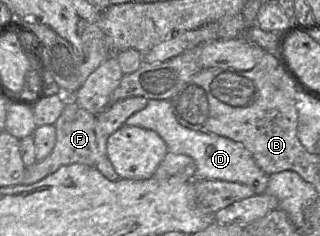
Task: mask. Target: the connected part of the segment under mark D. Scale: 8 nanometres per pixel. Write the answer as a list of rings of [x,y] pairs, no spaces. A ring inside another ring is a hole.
[[[149,100],[144,109],[126,120],[125,125],[152,130],[163,139],[169,152],[191,157],[196,164],[195,179],[237,182],[251,187],[255,195],[266,191],[269,176],[257,166],[252,154],[243,144],[180,125],[175,118],[170,100]]]

